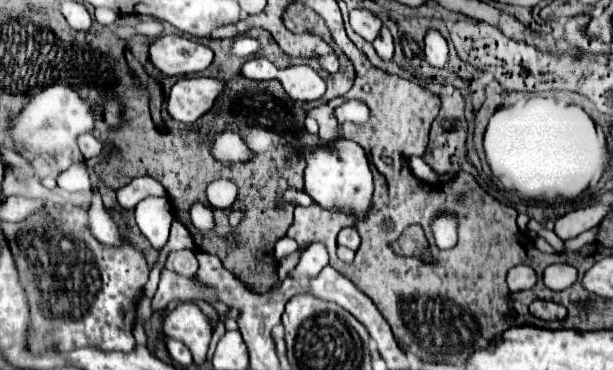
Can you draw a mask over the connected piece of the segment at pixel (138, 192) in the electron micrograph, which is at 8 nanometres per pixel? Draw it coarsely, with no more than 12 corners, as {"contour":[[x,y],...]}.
{"contour":[[152,177],[132,179],[118,189],[118,203],[134,209],[146,197],[166,197]]}

